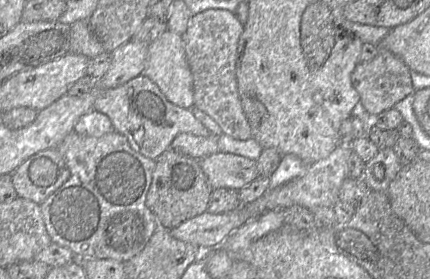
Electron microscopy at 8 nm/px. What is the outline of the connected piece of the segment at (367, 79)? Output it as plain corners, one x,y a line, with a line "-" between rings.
379,49
378,54
372,60
359,62
351,74
351,82
360,95
358,112
371,119
394,108
398,102
414,92
411,70
400,58
387,50

